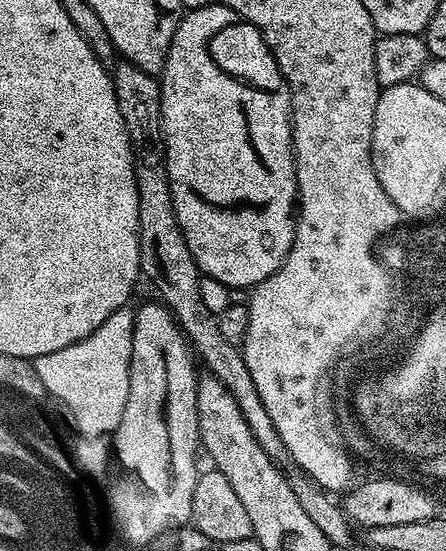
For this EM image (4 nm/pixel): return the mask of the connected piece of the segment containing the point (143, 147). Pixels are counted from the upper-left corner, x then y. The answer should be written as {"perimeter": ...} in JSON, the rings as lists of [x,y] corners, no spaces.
{"perimeter":[[[118,60],[111,73],[113,90],[119,103],[120,114],[123,115],[125,130],[132,147],[133,170],[136,177],[136,190],[139,193],[140,221],[140,263],[142,274],[153,280],[160,300],[166,309],[177,319],[181,332],[189,338],[192,348],[200,362],[212,376],[218,377],[239,403],[247,425],[255,439],[259,439],[259,447],[267,451],[271,460],[278,463],[289,461],[289,452],[279,439],[279,431],[275,431],[275,423],[271,423],[271,415],[267,415],[267,407],[263,407],[263,399],[259,399],[259,391],[255,387],[255,379],[251,379],[251,371],[245,362],[244,352],[238,346],[227,343],[227,338],[219,332],[217,314],[207,311],[203,303],[203,295],[199,292],[200,269],[182,237],[181,228],[174,211],[171,199],[170,177],[167,175],[166,143],[162,134],[162,91],[160,80],[154,75],[135,67],[130,61]]]}

